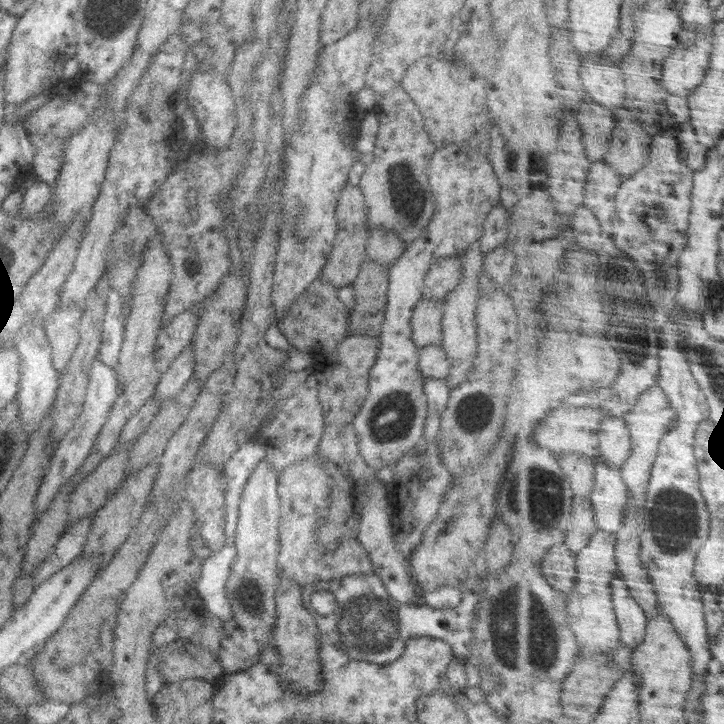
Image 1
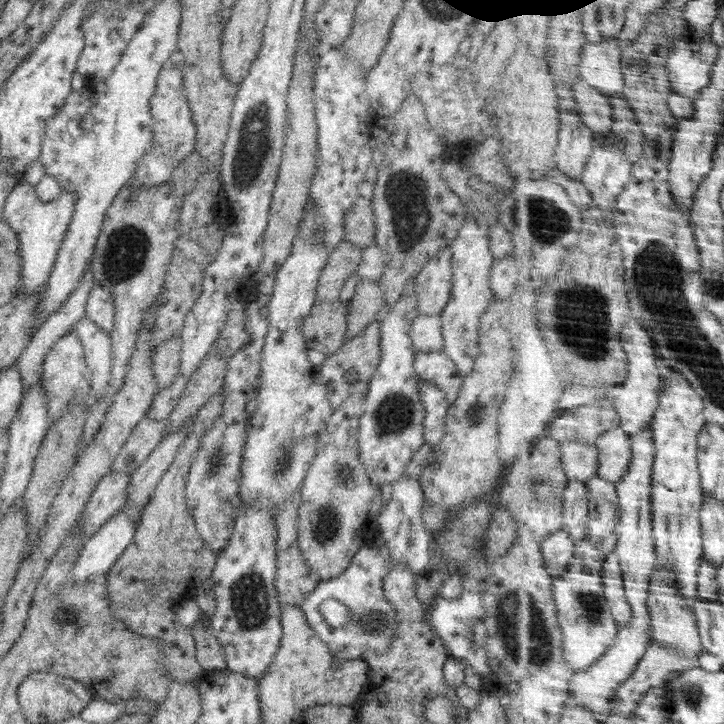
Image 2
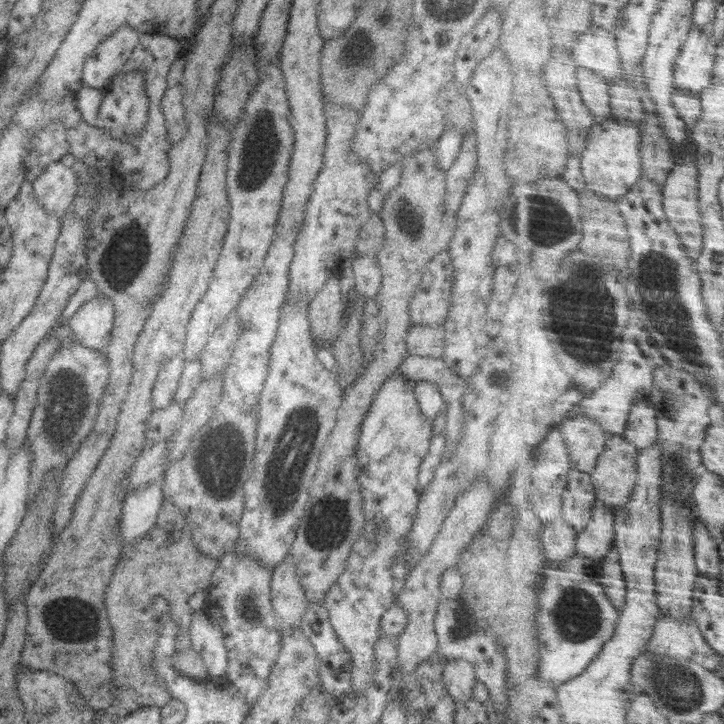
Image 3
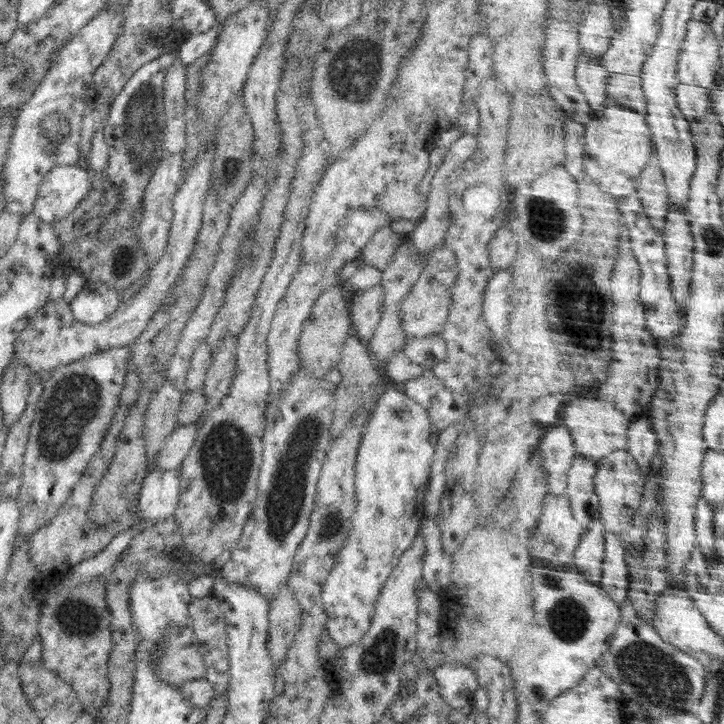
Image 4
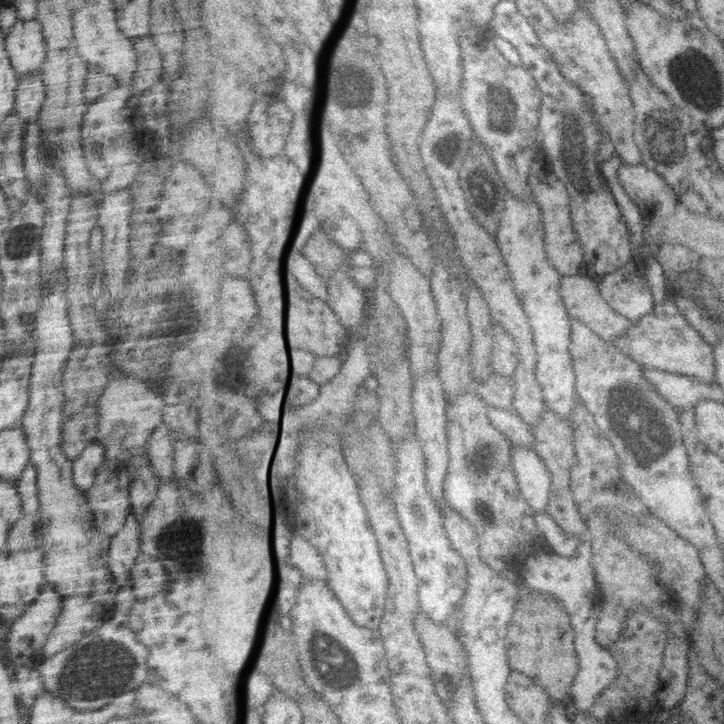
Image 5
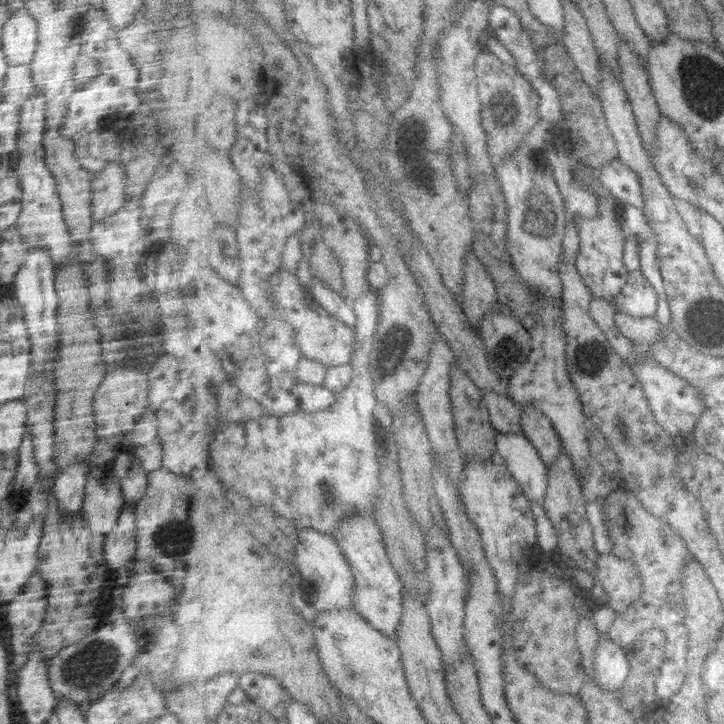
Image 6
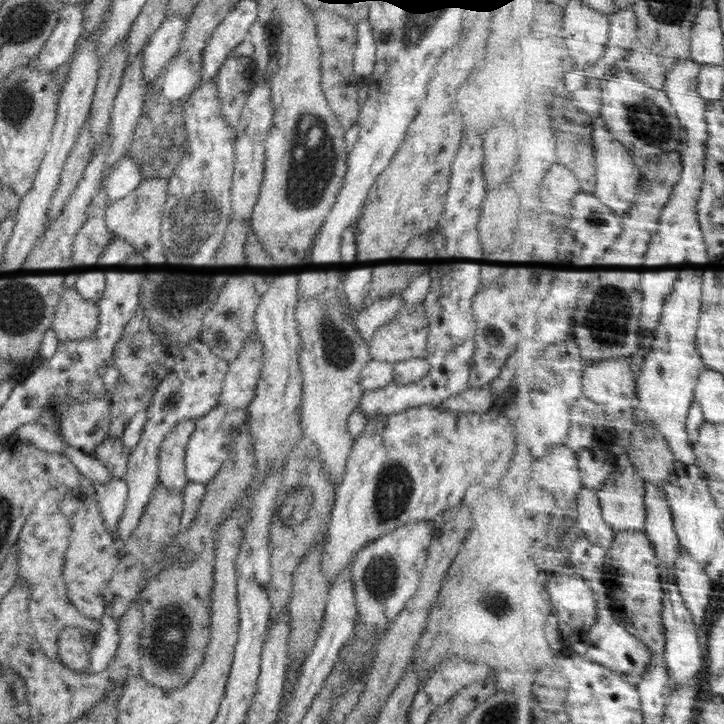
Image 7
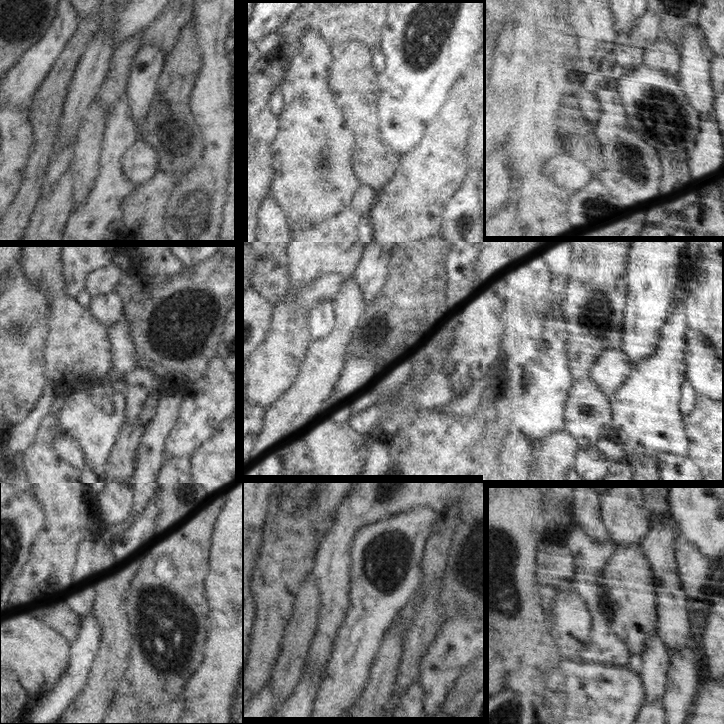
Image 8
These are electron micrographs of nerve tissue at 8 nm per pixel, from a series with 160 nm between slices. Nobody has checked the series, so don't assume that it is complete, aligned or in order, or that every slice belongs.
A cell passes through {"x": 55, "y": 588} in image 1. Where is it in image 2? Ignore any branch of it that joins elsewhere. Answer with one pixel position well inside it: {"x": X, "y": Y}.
{"x": 98, "y": 555}

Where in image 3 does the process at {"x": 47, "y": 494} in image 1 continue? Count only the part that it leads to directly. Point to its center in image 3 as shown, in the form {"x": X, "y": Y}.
{"x": 92, "y": 324}

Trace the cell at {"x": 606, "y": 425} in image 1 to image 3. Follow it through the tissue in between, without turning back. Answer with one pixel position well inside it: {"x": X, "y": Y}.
{"x": 617, "y": 476}

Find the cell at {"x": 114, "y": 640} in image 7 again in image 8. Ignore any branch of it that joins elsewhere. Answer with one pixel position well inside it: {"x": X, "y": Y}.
{"x": 83, "y": 652}

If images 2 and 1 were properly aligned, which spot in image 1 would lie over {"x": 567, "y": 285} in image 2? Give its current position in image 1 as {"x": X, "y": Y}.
{"x": 567, "y": 285}

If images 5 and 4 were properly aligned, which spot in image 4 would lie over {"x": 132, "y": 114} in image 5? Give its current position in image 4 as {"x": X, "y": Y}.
{"x": 600, "y": 112}

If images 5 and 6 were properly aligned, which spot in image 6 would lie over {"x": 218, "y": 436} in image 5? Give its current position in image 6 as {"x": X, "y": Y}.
{"x": 212, "y": 435}

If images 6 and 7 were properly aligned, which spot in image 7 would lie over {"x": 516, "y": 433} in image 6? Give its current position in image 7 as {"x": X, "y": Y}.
{"x": 207, "y": 425}

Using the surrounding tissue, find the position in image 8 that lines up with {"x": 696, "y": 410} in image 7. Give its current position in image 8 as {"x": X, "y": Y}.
{"x": 690, "y": 407}

